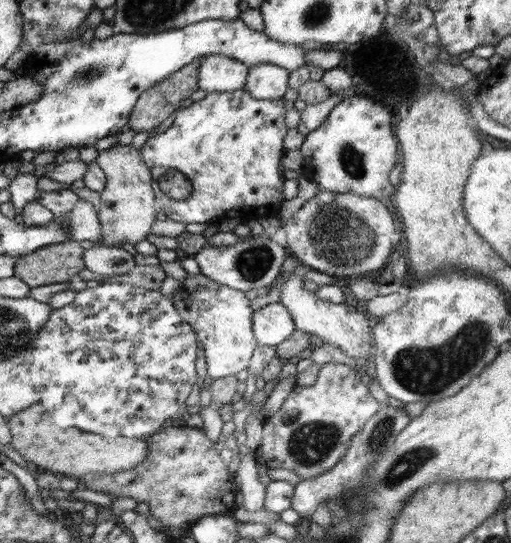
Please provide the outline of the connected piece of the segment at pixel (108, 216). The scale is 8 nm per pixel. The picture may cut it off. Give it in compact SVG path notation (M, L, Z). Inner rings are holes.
M117 143L111 148L100 151L96 162L106 176L105 190L101 192L101 210L99 210L102 241L97 244L113 247L121 246L124 241L133 245L143 241L151 233L157 211L155 211L155 195L151 185L152 171L143 159L141 149L136 149L132 144Z

